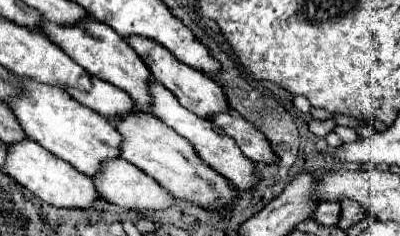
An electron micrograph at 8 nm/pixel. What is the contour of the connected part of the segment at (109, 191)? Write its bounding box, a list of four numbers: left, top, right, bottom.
[90,156,172,212]

